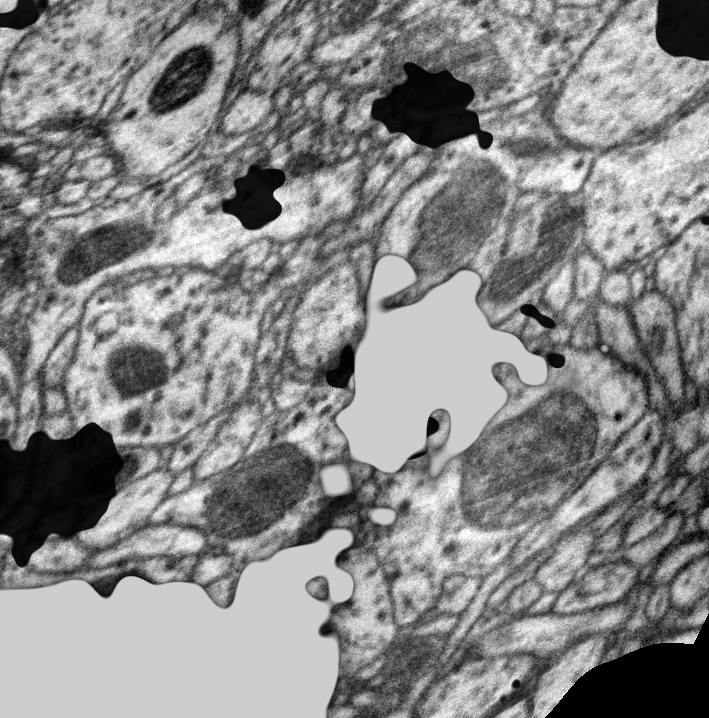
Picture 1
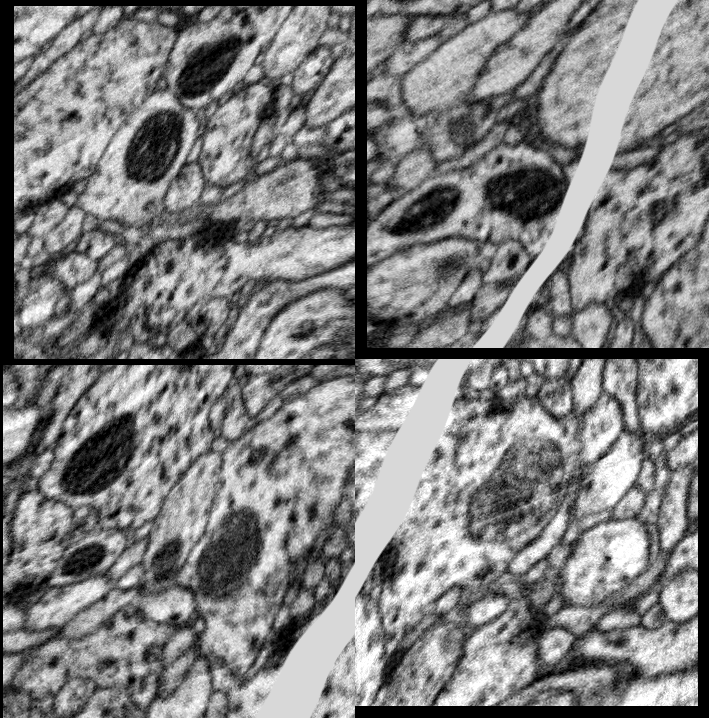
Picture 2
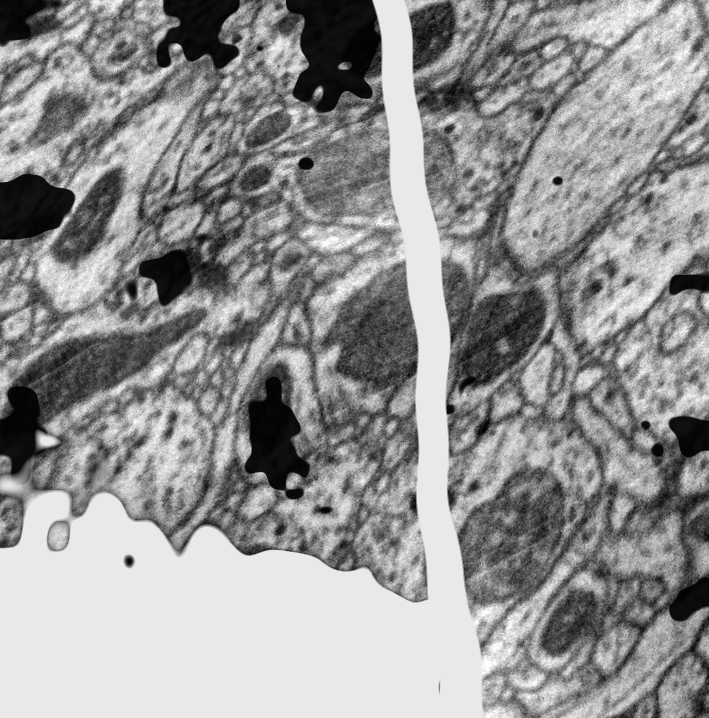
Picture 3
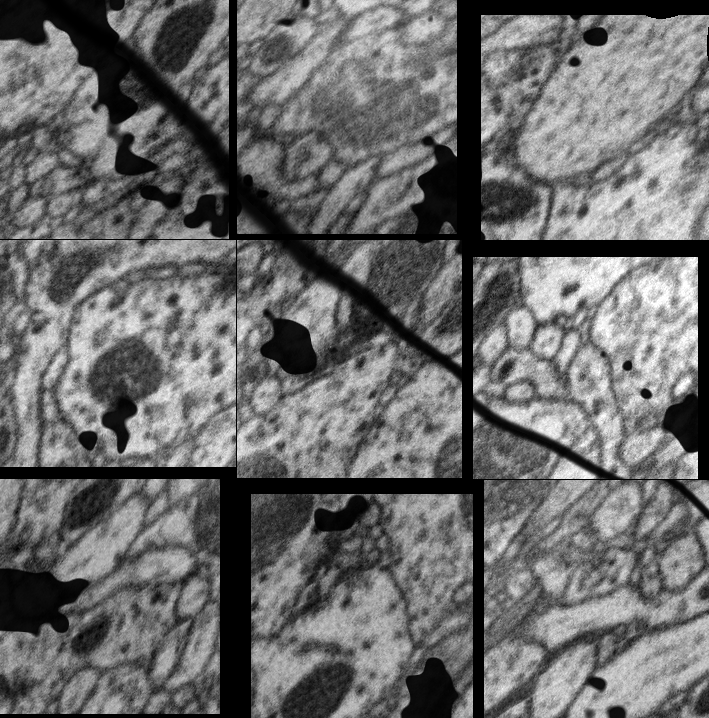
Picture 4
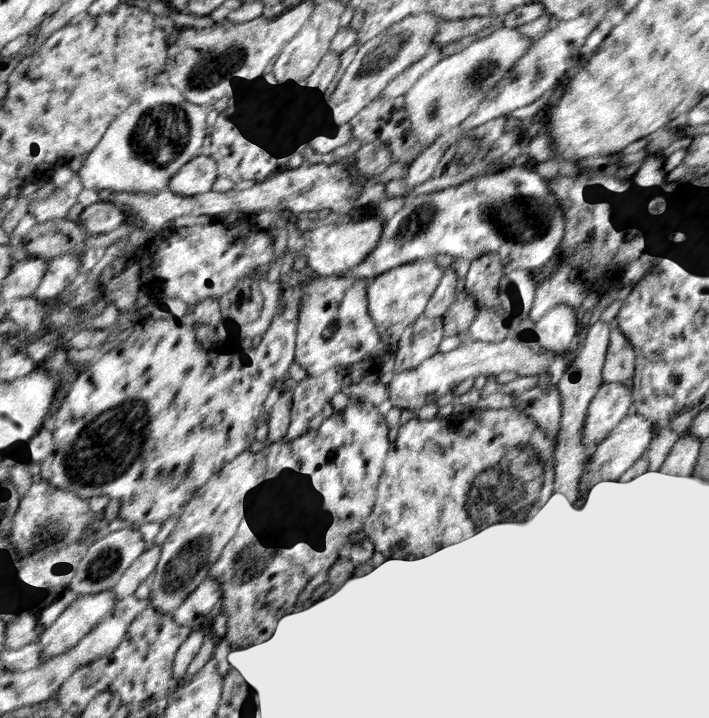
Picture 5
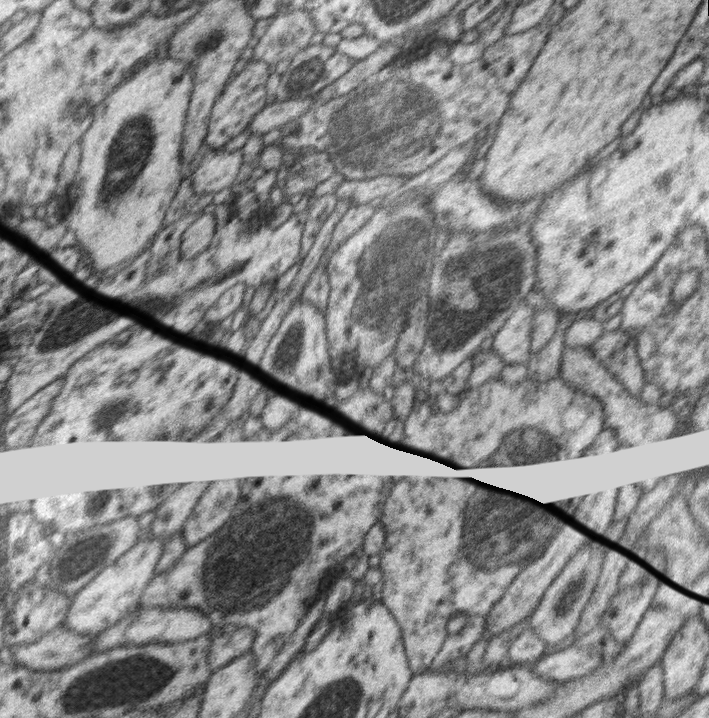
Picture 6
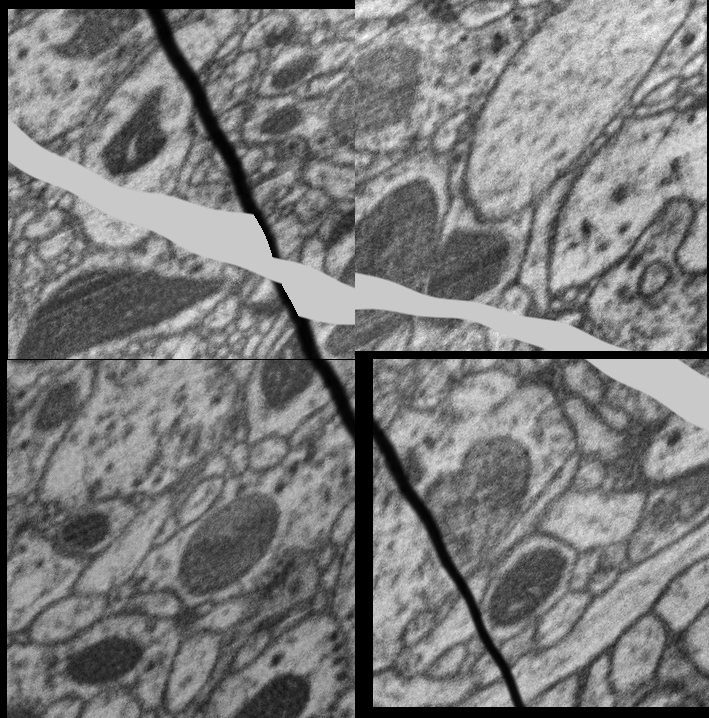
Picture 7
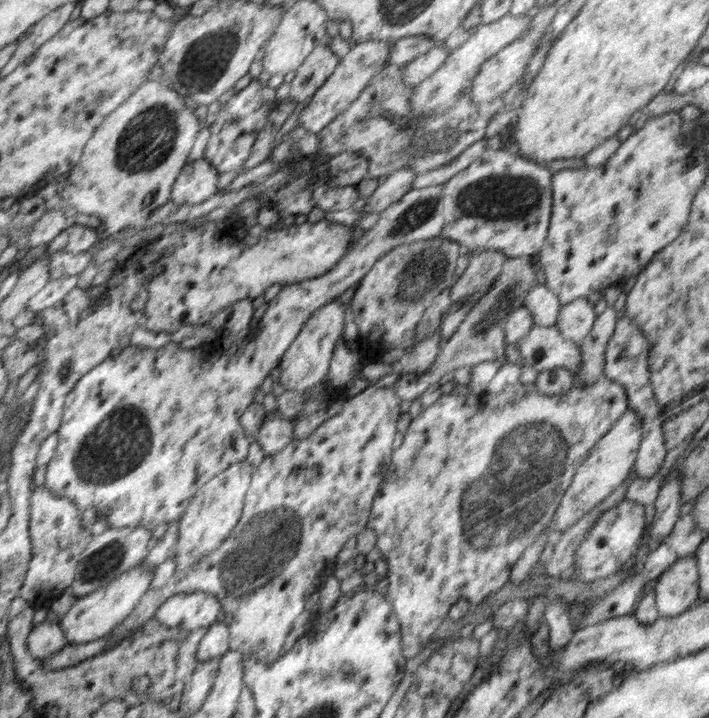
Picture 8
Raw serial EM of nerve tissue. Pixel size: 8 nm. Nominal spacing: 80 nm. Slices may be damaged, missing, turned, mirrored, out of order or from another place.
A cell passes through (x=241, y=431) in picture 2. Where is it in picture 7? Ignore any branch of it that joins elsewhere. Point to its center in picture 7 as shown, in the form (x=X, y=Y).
(x=265, y=455)

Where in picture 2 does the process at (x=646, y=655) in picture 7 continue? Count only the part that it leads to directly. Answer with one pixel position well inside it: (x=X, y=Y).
(x=682, y=599)

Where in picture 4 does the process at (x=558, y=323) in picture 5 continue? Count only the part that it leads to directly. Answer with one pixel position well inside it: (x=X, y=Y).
(x=548, y=340)

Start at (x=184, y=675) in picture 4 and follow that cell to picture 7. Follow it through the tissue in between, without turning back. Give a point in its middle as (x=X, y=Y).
(x=192, y=668)

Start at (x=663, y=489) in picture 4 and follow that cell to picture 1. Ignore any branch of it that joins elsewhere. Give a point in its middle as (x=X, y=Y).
(x=639, y=555)

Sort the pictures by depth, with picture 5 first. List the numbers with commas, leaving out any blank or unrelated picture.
5, 2, 8, 4, 1, 6, 3, 7

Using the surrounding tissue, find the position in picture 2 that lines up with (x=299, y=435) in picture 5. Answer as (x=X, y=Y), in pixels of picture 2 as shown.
(x=254, y=425)

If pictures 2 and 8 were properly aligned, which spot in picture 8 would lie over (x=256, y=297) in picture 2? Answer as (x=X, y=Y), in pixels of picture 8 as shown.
(x=283, y=297)

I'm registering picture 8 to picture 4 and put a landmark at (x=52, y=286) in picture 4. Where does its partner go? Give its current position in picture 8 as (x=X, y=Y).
(x=53, y=365)

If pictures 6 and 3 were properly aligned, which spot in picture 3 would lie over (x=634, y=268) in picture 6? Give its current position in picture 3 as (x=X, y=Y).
(x=629, y=315)

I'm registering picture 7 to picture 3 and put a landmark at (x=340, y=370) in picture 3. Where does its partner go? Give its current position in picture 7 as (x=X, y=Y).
(x=334, y=349)

